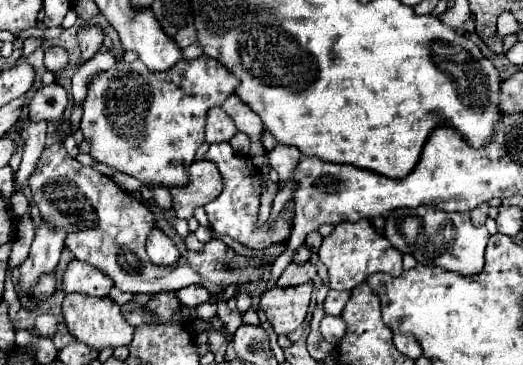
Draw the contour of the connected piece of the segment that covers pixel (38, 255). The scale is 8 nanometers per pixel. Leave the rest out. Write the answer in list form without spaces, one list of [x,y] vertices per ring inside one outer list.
[[[40,225],[36,231],[36,239],[32,243],[28,259],[20,265],[18,289],[32,299],[32,285],[44,273],[52,273],[60,261],[60,253],[64,249],[64,231],[52,231],[48,225]]]

